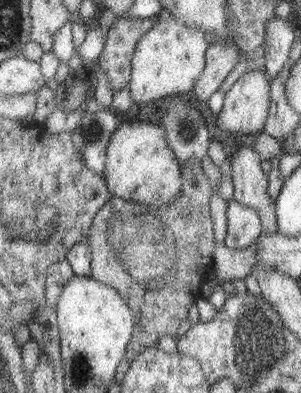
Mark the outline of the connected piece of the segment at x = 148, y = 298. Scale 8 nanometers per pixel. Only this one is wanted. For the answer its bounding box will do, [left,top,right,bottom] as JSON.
[90,162,218,354]

